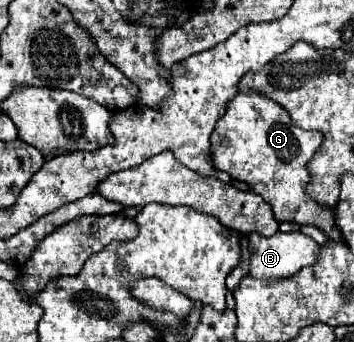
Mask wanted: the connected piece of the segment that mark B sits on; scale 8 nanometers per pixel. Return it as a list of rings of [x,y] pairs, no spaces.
[[[276,231],[270,237],[264,237],[260,233],[250,233],[248,235],[248,249],[250,249],[250,275],[258,277],[258,279],[282,279],[282,277],[290,277],[294,273],[298,273],[302,267],[312,265],[316,261],[318,255],[318,243],[314,239],[310,239],[308,235],[300,233],[300,231],[290,231],[290,233],[282,233]]]

